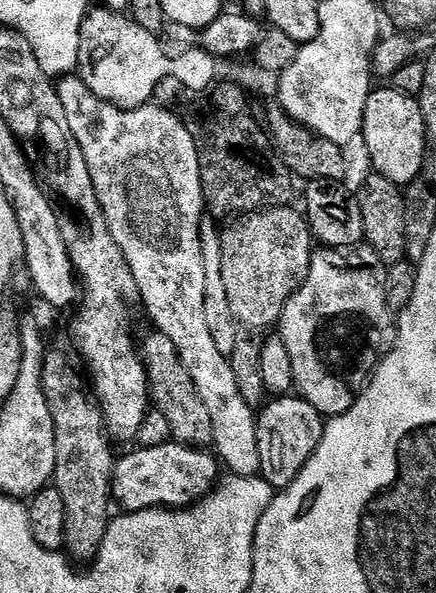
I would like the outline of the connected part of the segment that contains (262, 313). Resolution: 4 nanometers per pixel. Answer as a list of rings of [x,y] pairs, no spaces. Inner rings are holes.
[[[292,206],[270,207],[264,211],[250,211],[249,214],[243,215],[232,220],[233,223],[229,228],[221,231],[221,272],[223,273],[223,285],[227,285],[227,305],[229,312],[233,314],[234,320],[242,328],[245,327],[269,327],[280,320],[285,302],[301,288],[301,282],[307,277],[307,269],[311,263],[311,257],[315,250],[315,239],[310,232],[309,224],[298,211],[292,211]]]

